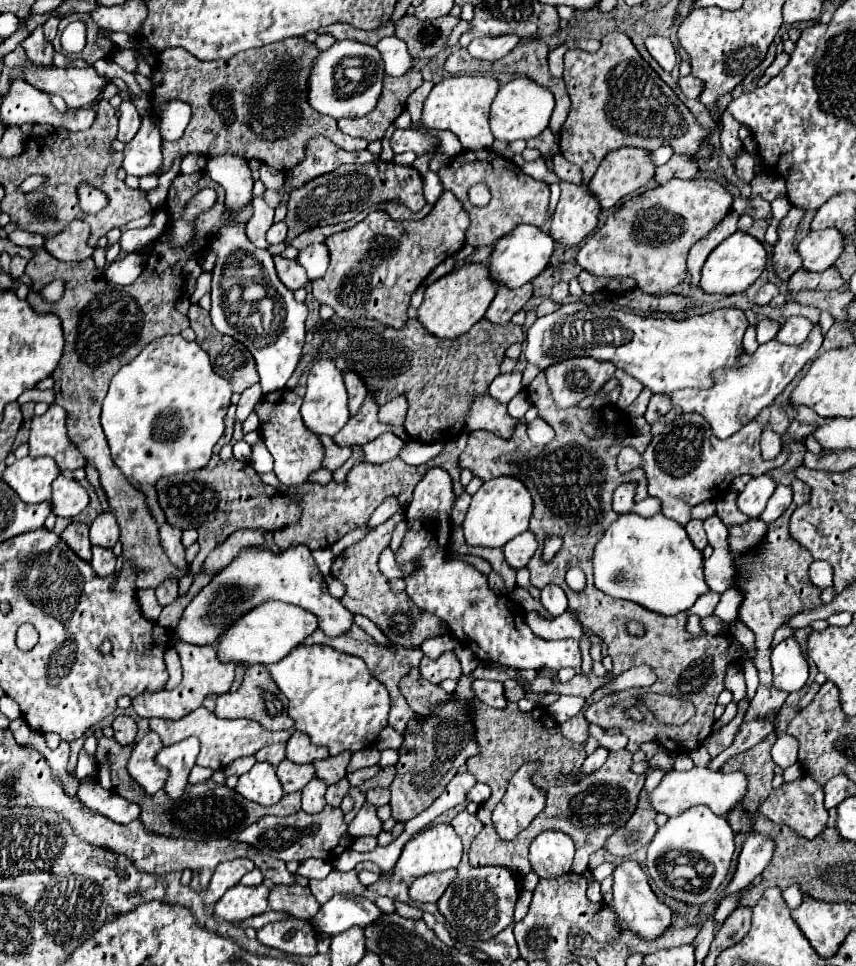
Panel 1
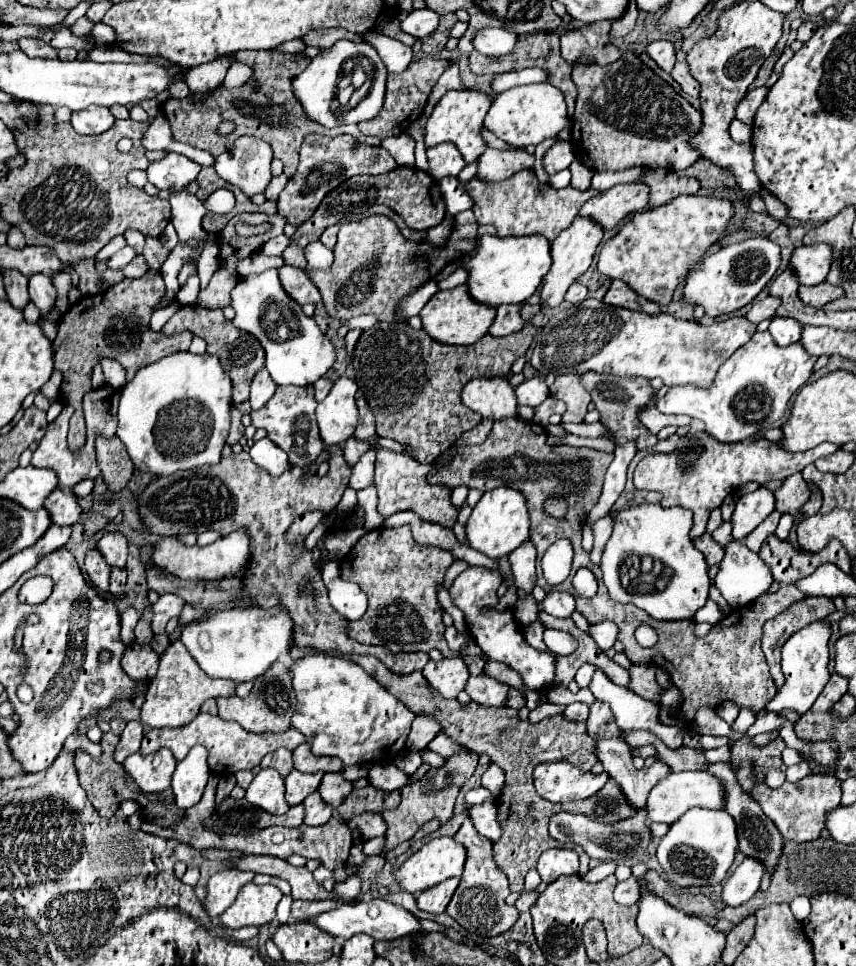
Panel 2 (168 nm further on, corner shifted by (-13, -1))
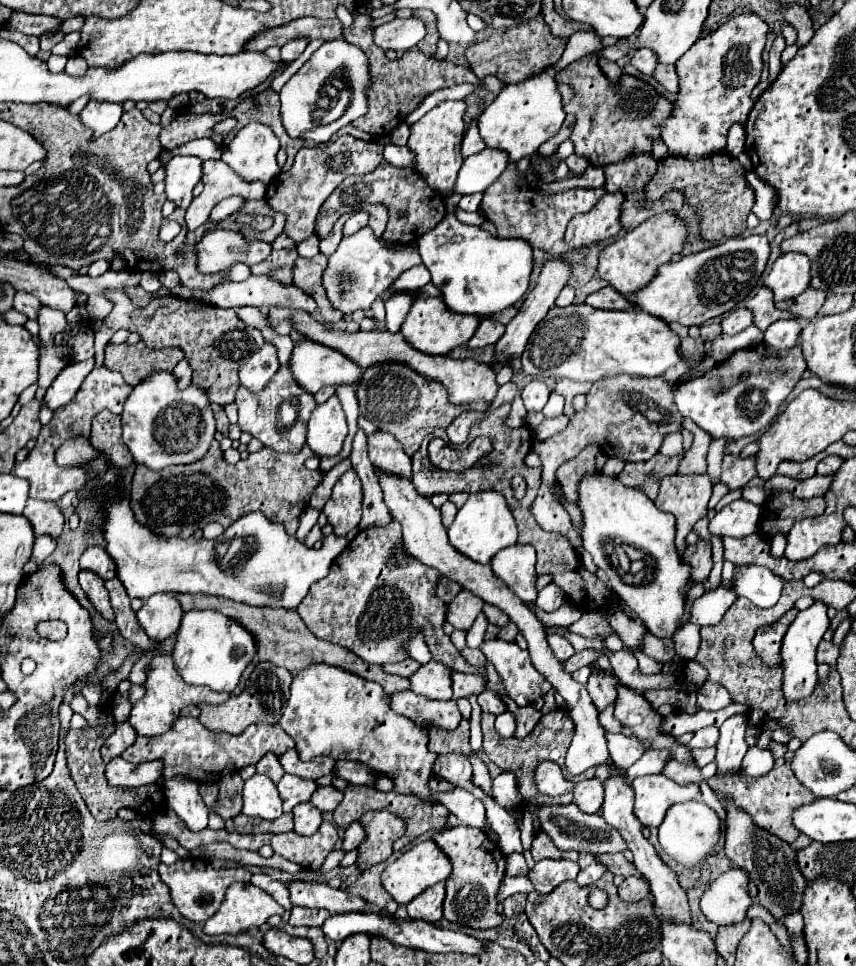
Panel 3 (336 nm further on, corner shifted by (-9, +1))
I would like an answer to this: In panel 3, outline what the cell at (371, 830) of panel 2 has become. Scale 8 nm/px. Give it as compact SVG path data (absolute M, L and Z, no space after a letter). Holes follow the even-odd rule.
M353 821L353 823L351 823L347 829L345 829L345 837L343 837L343 849L345 849L345 851L357 849L363 837L365 837L363 825L359 825L359 821Z

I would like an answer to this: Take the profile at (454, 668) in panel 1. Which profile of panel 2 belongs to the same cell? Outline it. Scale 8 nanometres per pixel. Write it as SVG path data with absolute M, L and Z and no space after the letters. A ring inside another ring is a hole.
M461 657L457 659L443 659L443 661L429 661L423 671L429 685L439 691L445 699L455 699L469 679L469 671Z

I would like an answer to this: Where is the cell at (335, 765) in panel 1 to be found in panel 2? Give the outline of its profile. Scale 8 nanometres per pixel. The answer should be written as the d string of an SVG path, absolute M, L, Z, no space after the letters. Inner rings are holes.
M325 773L317 791L325 803L329 803L333 809L337 809L345 801L345 797L351 793L351 789L353 789L353 785L349 781L345 781L341 773Z

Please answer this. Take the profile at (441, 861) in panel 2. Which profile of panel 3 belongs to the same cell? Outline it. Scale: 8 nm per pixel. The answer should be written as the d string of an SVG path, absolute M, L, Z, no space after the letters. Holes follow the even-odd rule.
M429 839L429 841L417 843L413 849L405 851L397 861L387 865L381 875L381 883L397 903L409 903L413 897L423 893L427 887L431 887L439 881L447 881L451 869L453 869L453 865L451 865L449 857L445 857L445 853L437 847L437 843L433 839Z

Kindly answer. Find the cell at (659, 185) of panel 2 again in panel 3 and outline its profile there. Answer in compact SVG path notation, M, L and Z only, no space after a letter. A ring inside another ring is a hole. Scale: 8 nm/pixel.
M637 155L637 157L629 157L629 161L619 161L617 165L607 165L605 169L605 189L609 193L615 193L615 191L623 191L625 193L625 203L623 203L623 229L633 229L637 225L641 225L645 219L657 215L657 213L663 213L663 211L679 211L683 201L685 201L685 195L683 191L669 191L665 193L661 199L657 201L647 201L645 197L645 185L653 179L653 175L657 173L657 161L651 157L651 155Z

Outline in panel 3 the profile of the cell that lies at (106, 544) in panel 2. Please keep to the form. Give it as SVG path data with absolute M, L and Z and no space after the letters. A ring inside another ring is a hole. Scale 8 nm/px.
M89 547L81 555L81 569L89 569L97 573L103 579L113 579L117 577L117 567L115 561L109 557L105 547Z

